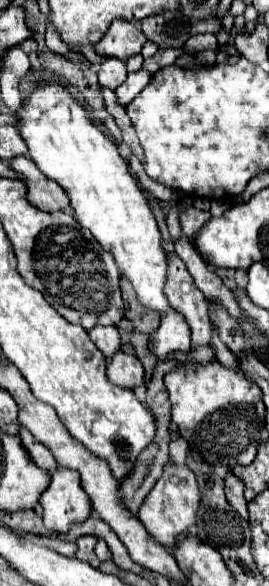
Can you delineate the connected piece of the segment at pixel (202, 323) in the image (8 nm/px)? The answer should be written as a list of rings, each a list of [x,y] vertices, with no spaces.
[[[173,251],[167,253],[167,259],[169,259],[169,271],[167,271],[165,295],[171,307],[185,317],[191,329],[193,347],[209,345],[213,335],[213,325],[207,315],[207,299],[197,289],[185,263]]]

